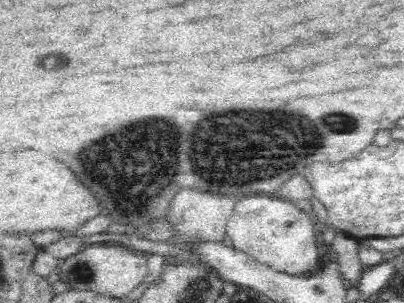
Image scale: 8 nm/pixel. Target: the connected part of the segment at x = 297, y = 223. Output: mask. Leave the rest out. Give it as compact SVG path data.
M275 195L269 196L269 198L265 198L265 196L245 196L243 200L239 200L235 204L233 214L230 214L226 222L227 241L233 247L277 272L294 276L313 273L321 266L325 257L315 242L318 233L319 228L313 218L297 209L293 202L283 198L275 200Z

